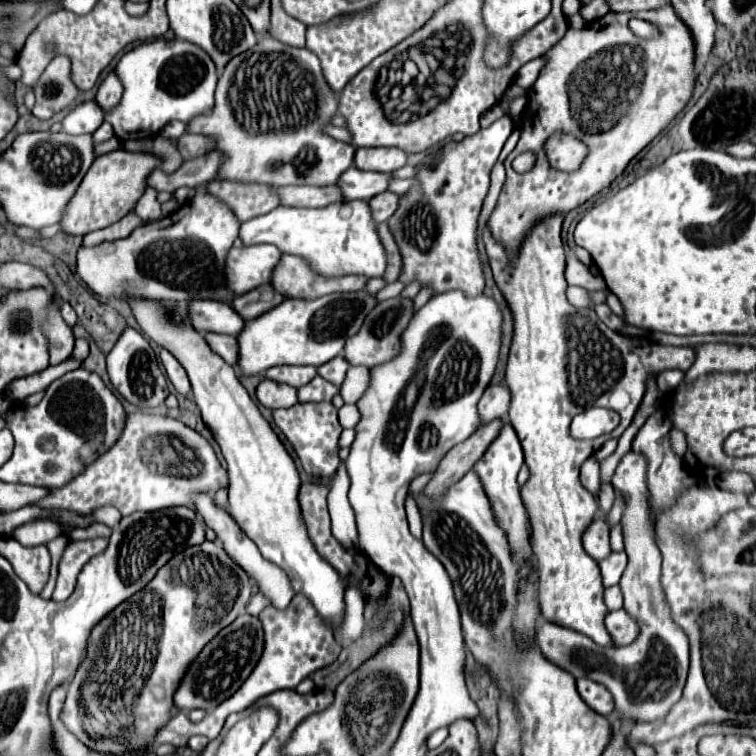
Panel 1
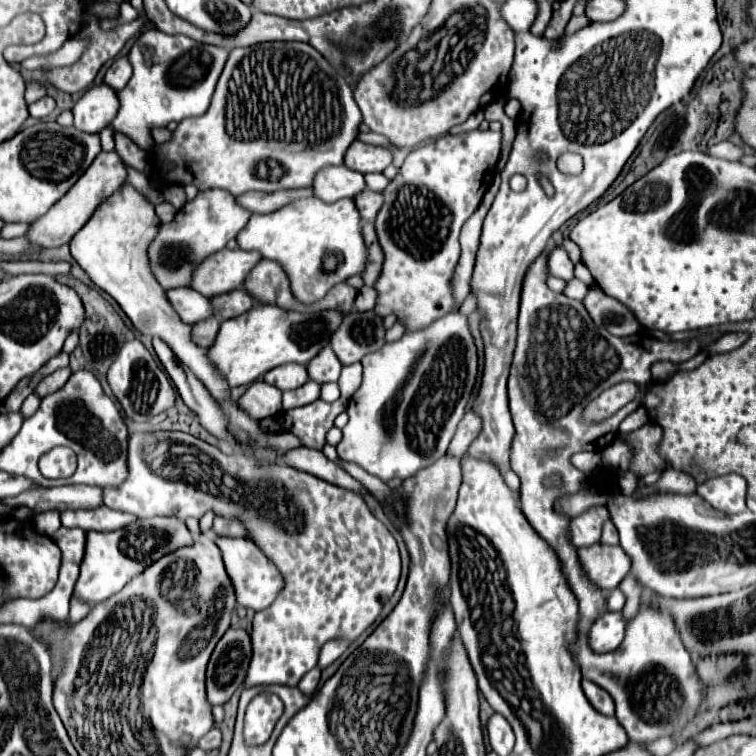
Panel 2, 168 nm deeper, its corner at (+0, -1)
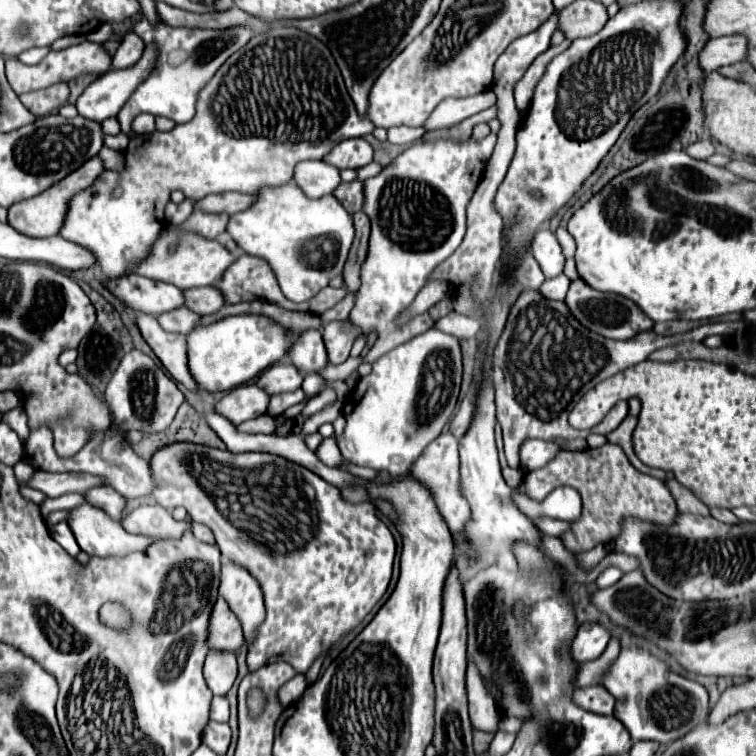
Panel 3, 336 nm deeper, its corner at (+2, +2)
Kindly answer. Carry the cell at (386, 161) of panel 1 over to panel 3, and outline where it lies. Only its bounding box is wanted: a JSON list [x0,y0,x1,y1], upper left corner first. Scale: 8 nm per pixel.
[322,139,374,169]

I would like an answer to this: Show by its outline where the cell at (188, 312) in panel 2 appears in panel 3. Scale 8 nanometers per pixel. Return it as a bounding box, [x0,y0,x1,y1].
[104,275,184,315]

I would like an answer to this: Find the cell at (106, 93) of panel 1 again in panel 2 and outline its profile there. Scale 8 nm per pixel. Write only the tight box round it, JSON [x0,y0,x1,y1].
[104,56,132,90]

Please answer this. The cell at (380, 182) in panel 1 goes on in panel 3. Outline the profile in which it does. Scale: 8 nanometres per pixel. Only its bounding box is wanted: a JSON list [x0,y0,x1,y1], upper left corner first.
[294,161,340,197]

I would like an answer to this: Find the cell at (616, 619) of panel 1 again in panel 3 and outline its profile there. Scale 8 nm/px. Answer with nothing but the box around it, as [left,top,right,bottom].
[572,623,610,663]

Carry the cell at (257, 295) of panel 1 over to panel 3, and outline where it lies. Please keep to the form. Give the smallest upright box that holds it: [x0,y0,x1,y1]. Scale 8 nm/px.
[186,287,224,315]

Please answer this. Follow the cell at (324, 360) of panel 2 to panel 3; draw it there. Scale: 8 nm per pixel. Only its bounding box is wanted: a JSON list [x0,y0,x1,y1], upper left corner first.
[288,329,328,373]

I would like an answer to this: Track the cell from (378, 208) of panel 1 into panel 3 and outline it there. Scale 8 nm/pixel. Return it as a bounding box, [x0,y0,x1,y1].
[334,179,364,215]

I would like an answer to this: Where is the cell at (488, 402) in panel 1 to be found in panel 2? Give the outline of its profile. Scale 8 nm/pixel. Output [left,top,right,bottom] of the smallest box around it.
[448,410,482,456]

